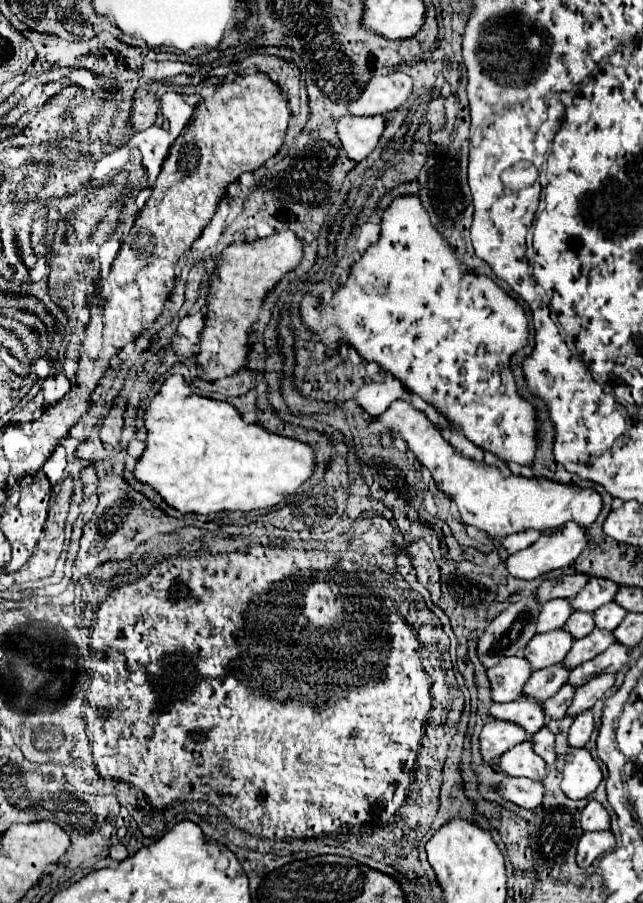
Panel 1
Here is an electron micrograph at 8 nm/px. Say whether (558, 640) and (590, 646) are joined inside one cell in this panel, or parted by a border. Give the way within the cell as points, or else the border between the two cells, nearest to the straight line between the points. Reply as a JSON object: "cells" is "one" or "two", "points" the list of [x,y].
{"cells":"two","points":[[562,663],[568,652],[572,649],[575,639]]}

